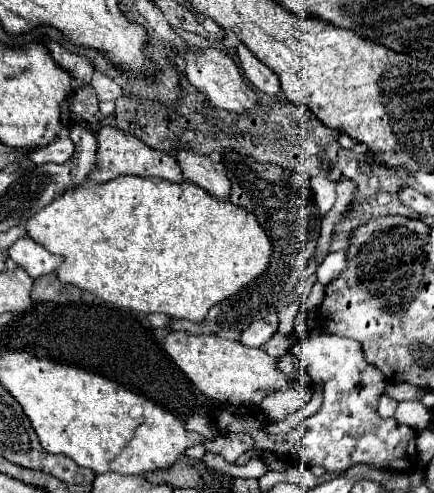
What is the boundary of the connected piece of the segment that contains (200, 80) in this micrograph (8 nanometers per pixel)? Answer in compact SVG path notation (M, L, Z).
M214 47L190 49L186 53L180 53L180 57L186 63L184 73L186 73L188 81L198 91L202 91L212 105L216 105L220 109L226 109L226 111L234 111L234 113L244 113L244 111L248 111L248 109L258 105L258 95L252 89L248 89L248 85L240 77L238 67L234 65L234 61L224 51L214 49Z

